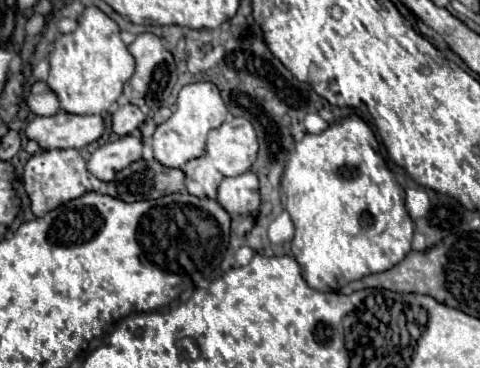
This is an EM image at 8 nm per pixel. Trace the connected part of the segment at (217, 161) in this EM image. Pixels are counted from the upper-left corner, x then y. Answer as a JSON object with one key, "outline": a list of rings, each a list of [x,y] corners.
{"outline":[[[233,118],[231,122],[221,124],[221,128],[209,132],[207,154],[203,158],[189,160],[189,164],[185,166],[187,192],[197,198],[217,198],[217,188],[221,180],[227,176],[245,174],[257,160],[257,152],[259,152],[257,134],[247,118]]]}

